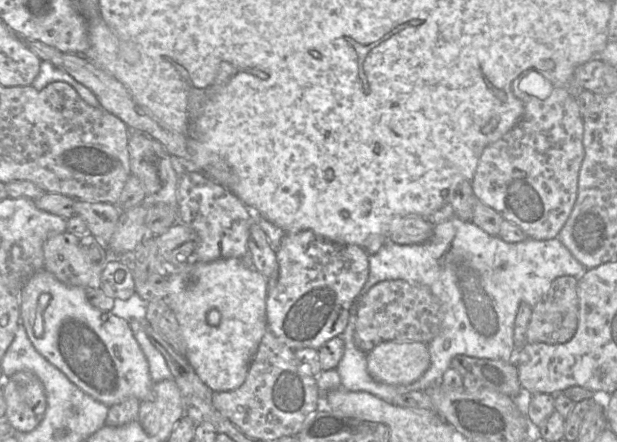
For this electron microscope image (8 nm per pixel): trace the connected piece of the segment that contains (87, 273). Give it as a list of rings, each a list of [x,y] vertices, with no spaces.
[[[65,231],[50,236],[43,244],[44,268],[59,281],[71,286],[99,289],[101,274],[106,264],[106,253],[102,244],[90,233],[78,237]]]

